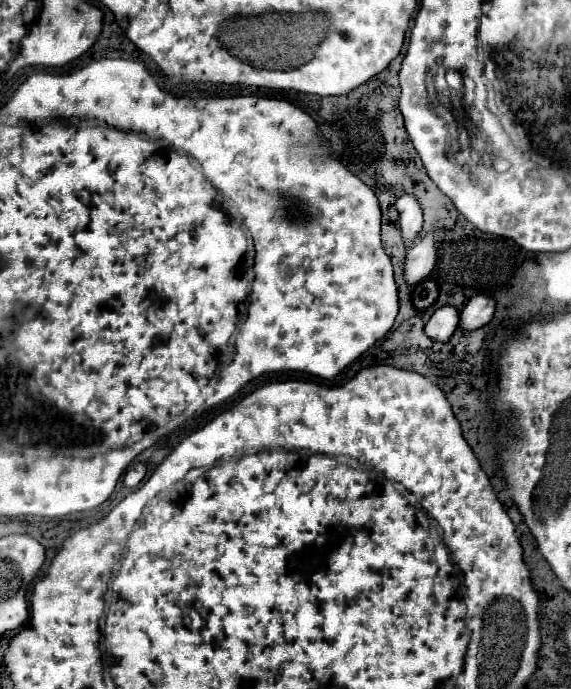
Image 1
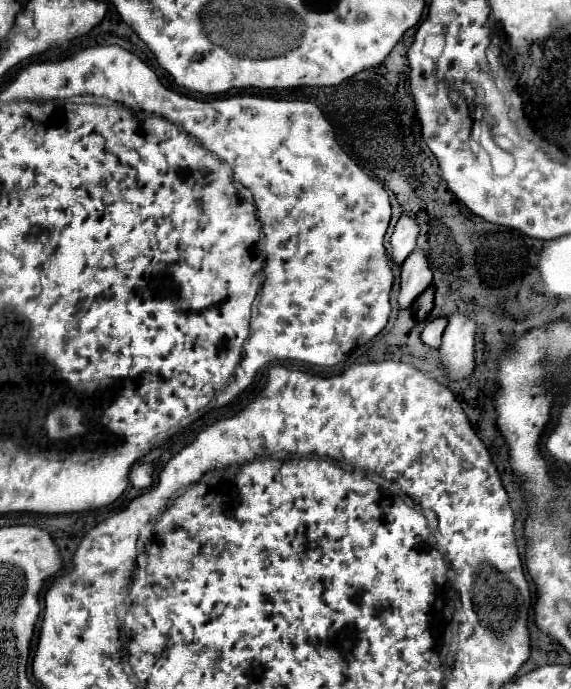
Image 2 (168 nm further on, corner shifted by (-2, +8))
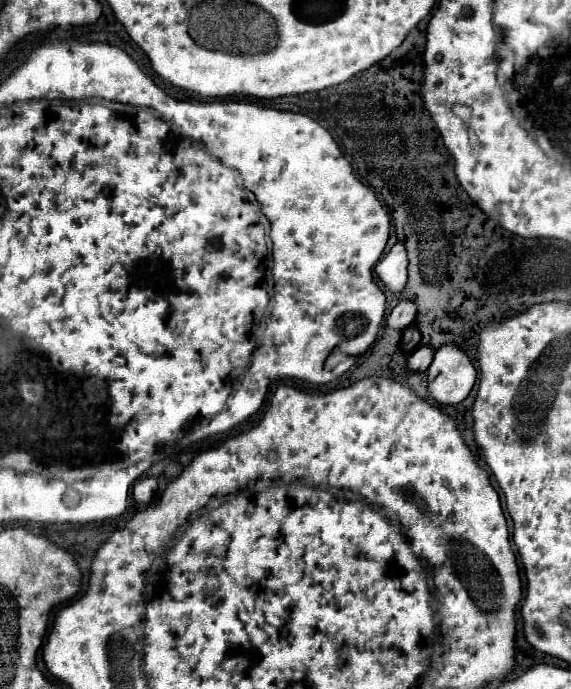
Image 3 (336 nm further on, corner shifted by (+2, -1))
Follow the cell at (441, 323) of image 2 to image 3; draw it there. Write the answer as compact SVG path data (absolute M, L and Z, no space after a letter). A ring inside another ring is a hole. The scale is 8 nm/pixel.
M421 345L417 351L411 353L411 357L409 357L409 369L413 369L413 371L425 371L431 365L433 355L435 355L433 347Z

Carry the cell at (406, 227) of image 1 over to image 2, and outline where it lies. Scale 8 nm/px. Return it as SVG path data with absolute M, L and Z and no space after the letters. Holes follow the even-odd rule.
M403 214L395 226L395 232L391 236L391 260L395 264L403 264L407 256L415 250L415 240L417 240L417 222L409 214Z

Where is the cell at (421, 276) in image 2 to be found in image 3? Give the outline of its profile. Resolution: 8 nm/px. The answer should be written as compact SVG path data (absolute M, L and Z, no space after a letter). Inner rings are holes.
M401 299L393 311L387 317L387 325L393 329L403 331L405 327L409 327L415 321L415 313L417 313L417 303L413 299Z

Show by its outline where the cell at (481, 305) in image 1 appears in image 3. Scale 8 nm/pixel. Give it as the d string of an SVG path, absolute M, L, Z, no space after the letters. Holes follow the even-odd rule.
M451 343L435 351L435 359L427 369L427 375L431 397L443 405L461 403L477 379L477 371L467 353Z

